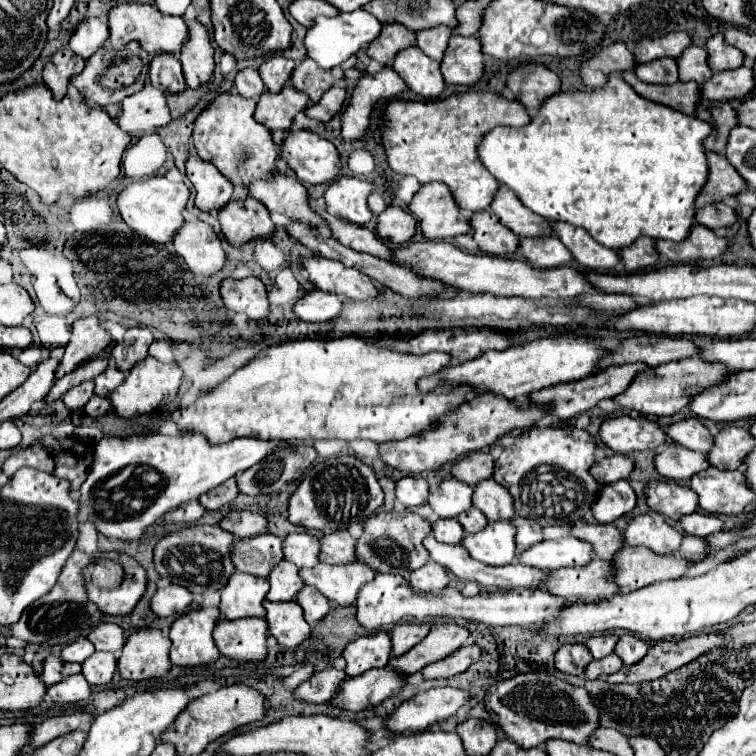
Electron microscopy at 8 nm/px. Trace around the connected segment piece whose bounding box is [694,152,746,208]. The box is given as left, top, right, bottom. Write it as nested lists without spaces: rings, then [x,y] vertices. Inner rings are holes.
[[[706,152],[706,160],[708,160],[708,182],[702,186],[700,194],[694,200],[698,208],[720,202],[722,198],[734,196],[746,188],[744,180],[738,176],[738,172],[734,172],[732,164],[726,160],[724,154]]]

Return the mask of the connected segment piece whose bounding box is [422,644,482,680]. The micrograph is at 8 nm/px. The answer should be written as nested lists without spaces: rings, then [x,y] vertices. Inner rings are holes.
[[[470,644],[470,646],[462,646],[458,648],[454,654],[450,654],[444,660],[438,660],[434,664],[428,664],[422,670],[422,676],[426,680],[434,680],[434,678],[452,678],[460,672],[464,672],[470,664],[478,662],[482,658],[482,648],[478,644]]]

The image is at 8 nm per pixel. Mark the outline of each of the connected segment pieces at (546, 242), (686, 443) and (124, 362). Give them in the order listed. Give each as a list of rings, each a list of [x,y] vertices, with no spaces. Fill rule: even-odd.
[[[520,238],[520,252],[524,258],[538,268],[556,268],[572,260],[568,248],[556,238]]]
[[[684,418],[678,422],[672,422],[666,430],[666,434],[680,446],[696,452],[708,452],[712,444],[712,434],[698,418]]]
[[[146,326],[128,328],[124,334],[124,340],[118,342],[110,354],[116,360],[118,368],[128,372],[134,364],[138,364],[140,360],[146,358],[148,346],[152,344],[152,340],[154,340],[154,336]]]

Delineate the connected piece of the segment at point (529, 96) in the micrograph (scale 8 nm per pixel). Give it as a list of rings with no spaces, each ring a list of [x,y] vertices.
[[[526,62],[508,74],[506,86],[512,90],[516,100],[522,102],[530,114],[534,114],[544,98],[558,92],[560,78],[542,64]]]

